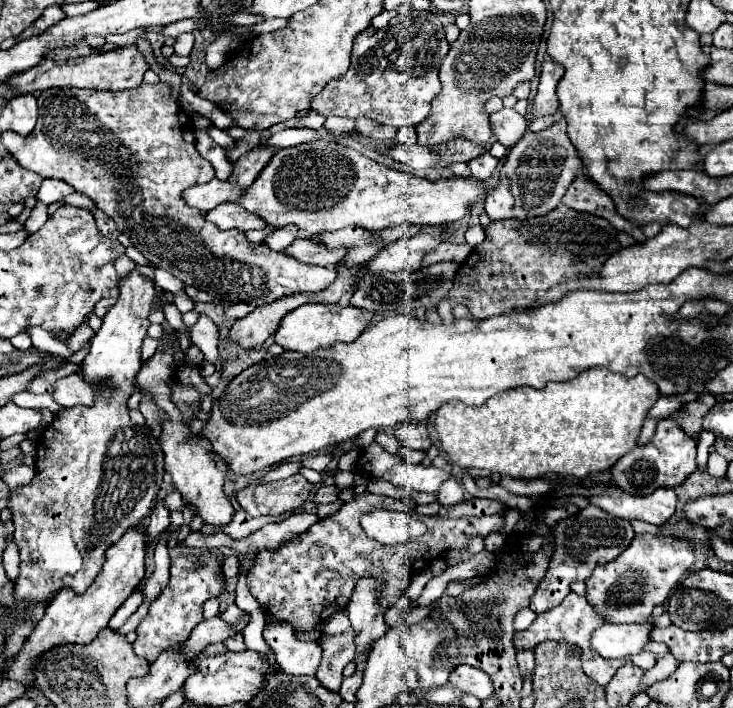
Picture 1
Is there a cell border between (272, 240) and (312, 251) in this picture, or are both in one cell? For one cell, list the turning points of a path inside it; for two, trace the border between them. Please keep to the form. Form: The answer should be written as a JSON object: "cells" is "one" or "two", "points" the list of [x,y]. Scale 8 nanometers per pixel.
{"cells":"two","points":[[285,252],[286,248],[292,246],[292,244],[298,239],[298,236],[300,236],[301,233]]}

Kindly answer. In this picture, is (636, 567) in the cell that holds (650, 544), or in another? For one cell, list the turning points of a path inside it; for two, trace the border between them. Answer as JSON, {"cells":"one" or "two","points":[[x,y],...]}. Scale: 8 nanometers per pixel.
{"cells":"one","points":[[640,553]]}

